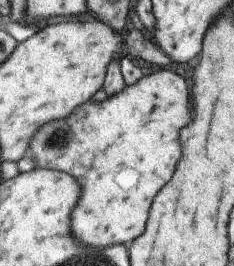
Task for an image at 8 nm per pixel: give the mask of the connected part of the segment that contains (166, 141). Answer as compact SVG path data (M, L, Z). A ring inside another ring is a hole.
M168 69L143 75L138 83L124 86L114 97L107 97L101 103L90 100L78 110L72 111L68 119L52 121L32 137L28 145L37 168L48 168L72 175L80 183L80 199L70 215L70 231L82 245L102 249L112 245L128 245L144 233L152 201L160 187L172 177L174 167L180 159L180 129L192 119L186 103L186 81L184 77Z

